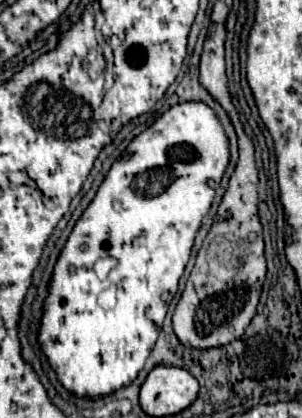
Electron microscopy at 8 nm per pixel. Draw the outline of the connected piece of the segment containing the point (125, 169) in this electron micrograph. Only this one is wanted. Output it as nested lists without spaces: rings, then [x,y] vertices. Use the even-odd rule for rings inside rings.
[[[182,102],[172,106],[148,130],[136,136],[122,158],[114,162],[94,200],[76,222],[54,266],[50,294],[44,306],[38,340],[64,388],[78,396],[98,398],[128,386],[144,368],[158,338],[158,328],[164,322],[168,302],[178,292],[178,280],[190,260],[202,218],[212,206],[216,186],[220,184],[228,162],[228,136],[216,112],[204,102]],[[108,256],[118,258],[118,264],[110,270],[104,282],[98,282],[92,264],[98,258]],[[70,266],[74,266],[76,272],[70,272]],[[112,284],[116,284],[118,302],[112,310],[106,310],[98,304],[98,294]]]

